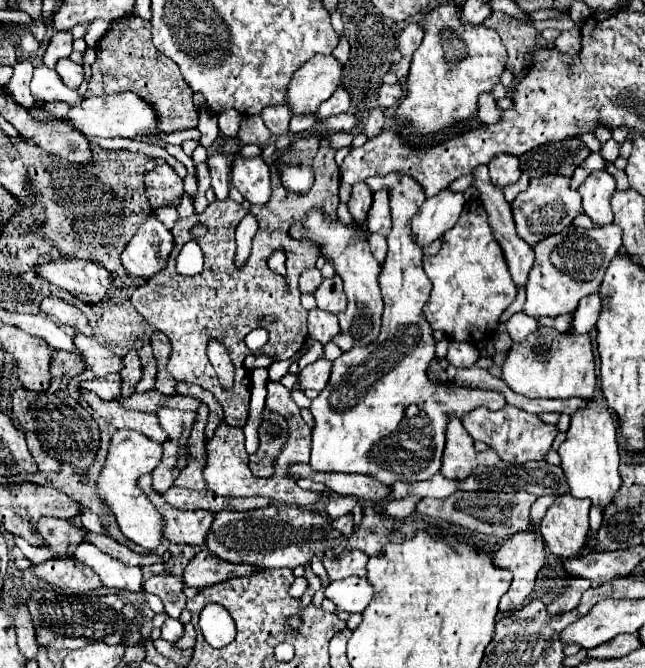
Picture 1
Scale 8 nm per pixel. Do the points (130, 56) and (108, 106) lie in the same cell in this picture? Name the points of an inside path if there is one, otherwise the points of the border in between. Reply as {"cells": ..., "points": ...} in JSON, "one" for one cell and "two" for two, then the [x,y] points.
{"cells":"two","points":[[86,97],[104,97],[133,92],[133,95],[138,95],[153,106],[153,111],[156,112],[156,124],[159,131]]}

